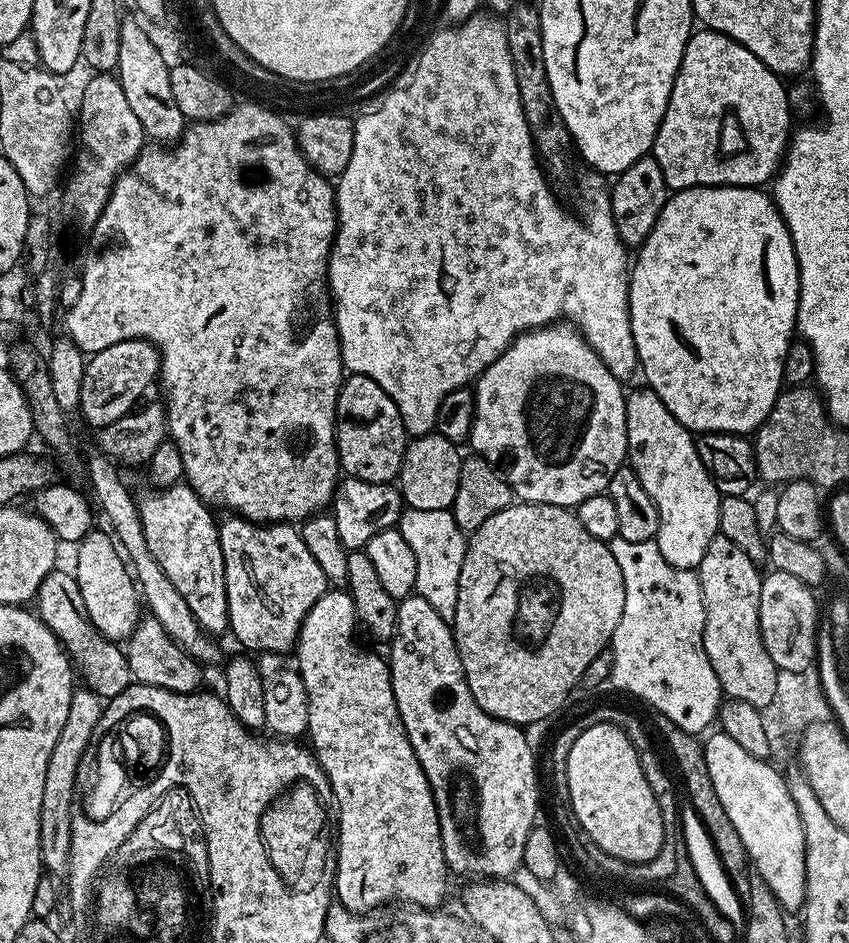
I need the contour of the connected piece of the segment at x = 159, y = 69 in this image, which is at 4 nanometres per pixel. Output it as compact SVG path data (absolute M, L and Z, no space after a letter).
M125 15L120 21L122 42L118 46L118 62L114 72L126 94L126 102L130 102L130 110L134 110L138 122L142 122L145 137L157 145L168 146L179 141L184 135L186 119L178 110L178 105L170 92L171 68L162 62L162 57L150 40L141 17L133 15Z

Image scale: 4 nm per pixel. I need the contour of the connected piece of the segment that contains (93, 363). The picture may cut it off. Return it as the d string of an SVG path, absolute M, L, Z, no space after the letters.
M123 340L114 342L114 346L106 346L106 350L93 352L84 366L79 415L84 416L93 430L110 426L129 415L145 399L144 391L159 375L160 350L149 340Z

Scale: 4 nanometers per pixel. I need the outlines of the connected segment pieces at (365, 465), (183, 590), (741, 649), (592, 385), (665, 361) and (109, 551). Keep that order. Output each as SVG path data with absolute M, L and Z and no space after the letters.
M349 375L341 384L340 393L336 399L336 452L340 455L341 469L348 476L358 478L362 482L391 484L399 477L405 447L404 423L398 406L392 401L390 394L386 394L386 390L382 390L382 386L378 386L378 382L370 378Z
M186 482L152 491L156 492L141 495L138 500L146 546L150 546L154 562L166 570L166 578L174 582L178 594L186 598L186 606L190 606L200 629L210 636L223 637L223 632L229 631L228 603L217 517L212 517L213 509Z
M718 534L696 569L704 602L703 649L718 676L721 693L728 698L767 697L770 682L775 682L780 673L762 642L758 607L763 575L758 568L757 561L740 546Z
M553 322L543 328L523 332L474 381L471 451L491 462L499 462L507 452L512 455L506 479L517 501L575 509L586 498L601 495L628 454L626 392L620 389L612 372L615 371L602 362L583 335L567 323Z
M705 186L703 188L681 188L669 195L668 201L654 222L654 230L639 245L637 256L630 268L628 277L628 309L632 327L632 347L635 359L644 367L647 387L662 398L666 410L682 422L689 432L703 434L706 432L755 433L766 422L774 402L780 397L784 384L784 359L786 350L794 343L796 332L796 311L800 297L800 271L794 254L792 239L786 222L767 191L759 187L734 188L731 186Z
M88 532L77 543L76 568L73 567L72 572L78 582L78 598L85 616L106 639L124 642L142 619L142 597L125 557L113 537L104 532Z

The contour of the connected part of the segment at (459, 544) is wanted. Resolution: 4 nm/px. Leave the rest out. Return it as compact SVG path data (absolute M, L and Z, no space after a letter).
M405 507L400 515L398 527L402 538L406 538L406 543L410 545L410 550L414 550L414 562L418 562L415 595L426 598L426 602L430 602L430 606L438 610L440 617L451 622L458 606L458 578L462 574L462 562L468 549L466 532L458 526L449 510L414 510L410 507Z

